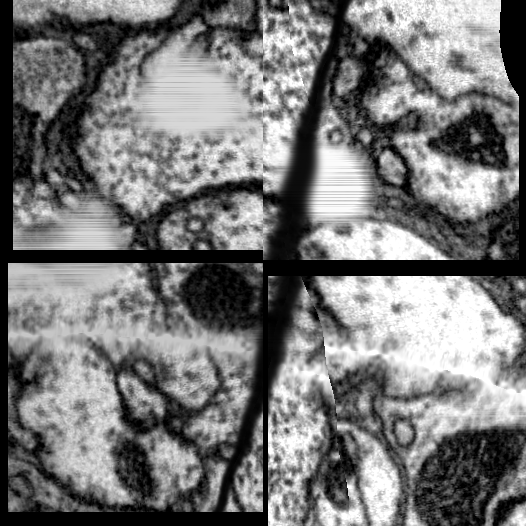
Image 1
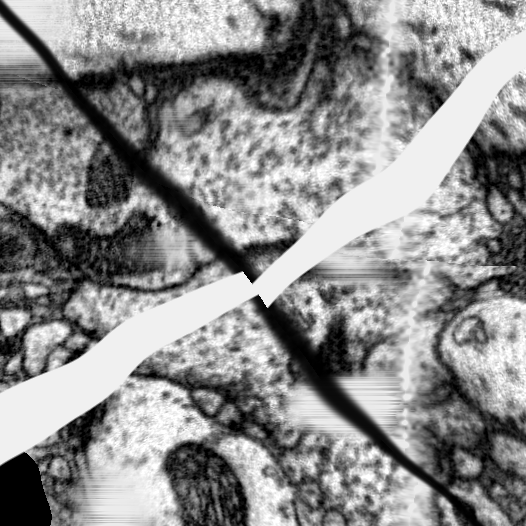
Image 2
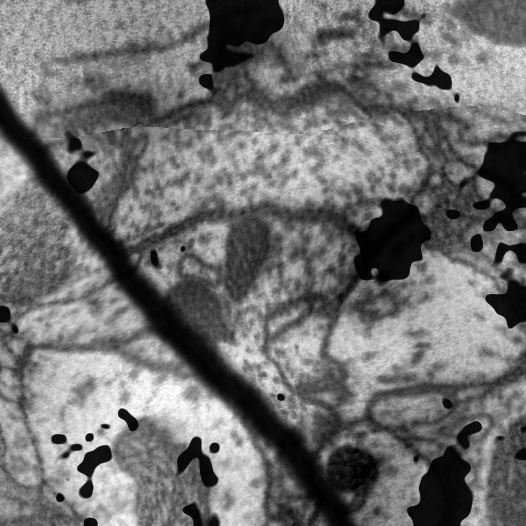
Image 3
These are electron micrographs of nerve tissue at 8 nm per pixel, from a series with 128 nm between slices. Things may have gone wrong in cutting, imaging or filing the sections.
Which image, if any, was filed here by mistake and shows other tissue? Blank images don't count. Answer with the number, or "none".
none

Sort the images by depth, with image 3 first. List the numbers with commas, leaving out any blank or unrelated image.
3, 2, 1

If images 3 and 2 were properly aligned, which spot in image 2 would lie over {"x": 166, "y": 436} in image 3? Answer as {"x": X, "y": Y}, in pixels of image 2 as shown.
{"x": 213, "y": 459}

